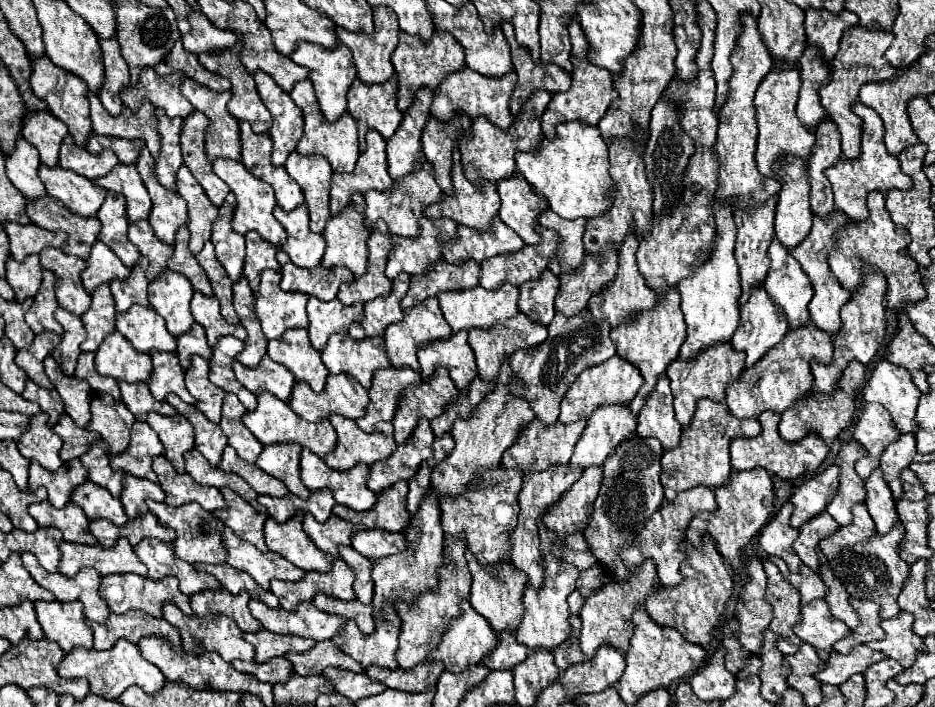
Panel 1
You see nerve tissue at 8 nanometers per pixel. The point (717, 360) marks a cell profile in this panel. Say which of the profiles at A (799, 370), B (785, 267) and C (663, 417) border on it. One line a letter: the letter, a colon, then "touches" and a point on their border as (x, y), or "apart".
A: touches (730, 383)
B: apart
C: touches (672, 400)

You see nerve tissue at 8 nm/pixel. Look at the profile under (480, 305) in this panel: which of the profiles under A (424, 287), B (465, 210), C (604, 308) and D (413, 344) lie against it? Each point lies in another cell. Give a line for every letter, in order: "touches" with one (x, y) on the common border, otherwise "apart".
A: touches (457, 289)
B: apart
C: apart
D: touches (443, 314)

